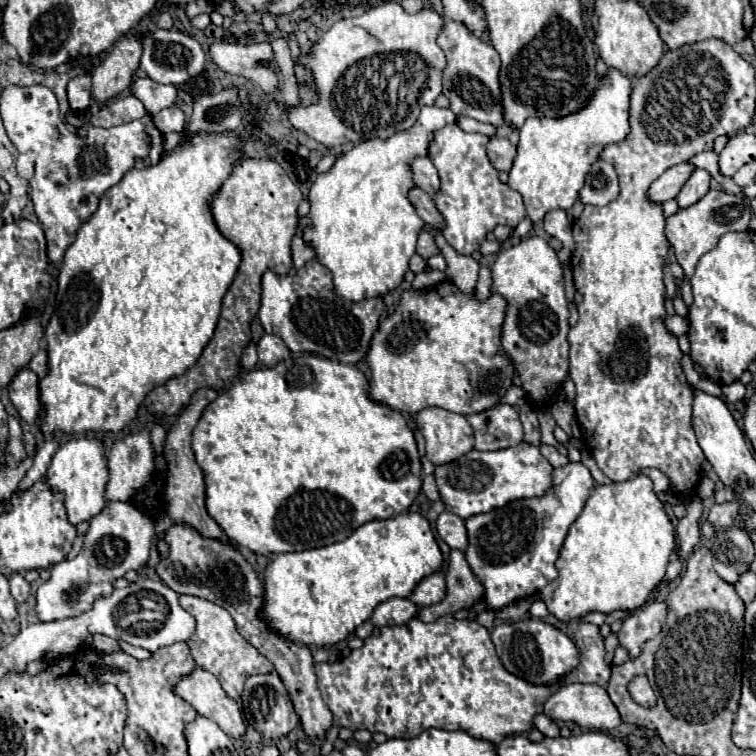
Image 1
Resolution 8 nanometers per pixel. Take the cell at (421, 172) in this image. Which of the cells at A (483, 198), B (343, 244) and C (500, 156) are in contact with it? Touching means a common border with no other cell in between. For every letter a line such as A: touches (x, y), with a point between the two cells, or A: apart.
A: touches (437, 172)
B: touches (410, 168)
C: apart

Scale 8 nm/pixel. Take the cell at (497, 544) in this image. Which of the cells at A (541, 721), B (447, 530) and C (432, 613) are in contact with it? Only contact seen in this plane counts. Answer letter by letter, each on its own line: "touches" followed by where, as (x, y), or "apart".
A: apart
B: touches (466, 535)
C: touches (474, 574)

